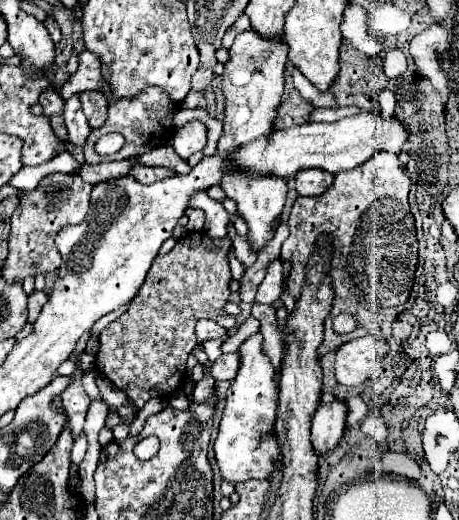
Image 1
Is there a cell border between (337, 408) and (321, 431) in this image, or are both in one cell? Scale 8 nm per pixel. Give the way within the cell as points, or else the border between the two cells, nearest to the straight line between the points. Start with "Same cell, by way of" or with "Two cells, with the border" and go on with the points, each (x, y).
Same cell, by way of (332, 422)

